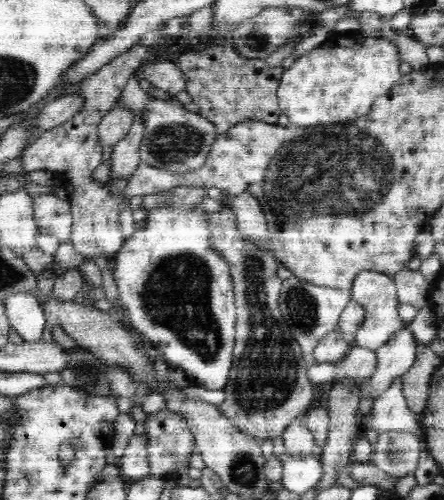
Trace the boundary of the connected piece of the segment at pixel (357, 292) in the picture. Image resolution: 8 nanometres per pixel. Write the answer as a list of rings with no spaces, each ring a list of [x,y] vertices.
[[[360,270],[351,286],[351,299],[365,307],[365,321],[359,326],[354,336],[354,345],[377,352],[382,345],[388,344],[400,331],[407,329],[398,314],[398,294],[396,284],[391,276],[380,270]]]

